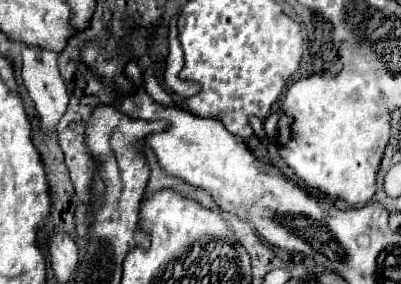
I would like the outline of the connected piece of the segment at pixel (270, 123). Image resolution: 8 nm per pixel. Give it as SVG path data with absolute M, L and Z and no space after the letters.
M273 112L267 119L263 122L263 129L266 132L268 140L271 144L274 144L272 138L277 133L277 122L279 119L279 115L277 112Z

